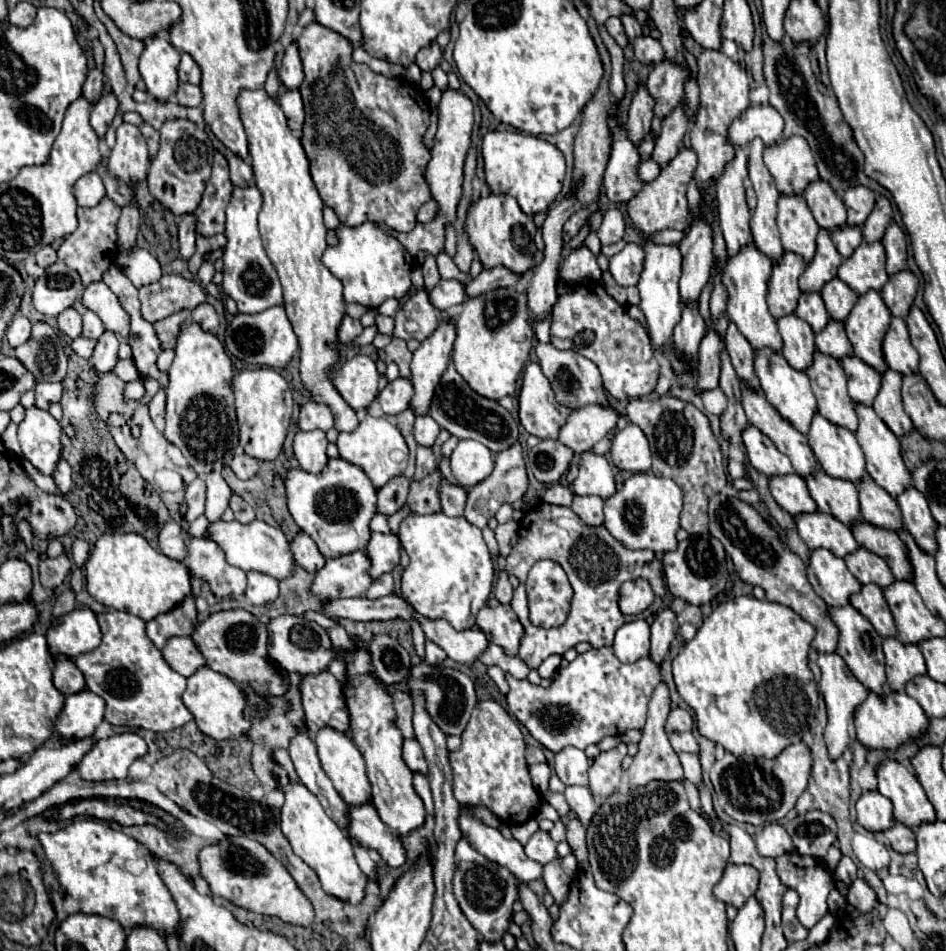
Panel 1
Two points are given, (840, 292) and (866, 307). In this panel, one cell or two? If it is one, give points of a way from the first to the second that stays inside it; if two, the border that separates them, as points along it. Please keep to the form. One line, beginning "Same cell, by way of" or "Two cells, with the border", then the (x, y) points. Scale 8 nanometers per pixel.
Two cells, with the border (844, 321), (845, 318), (847, 318), (847, 316), (849, 315), (849, 312), (851, 312), (851, 310), (853, 309), (853, 306), (857, 303), (858, 296)

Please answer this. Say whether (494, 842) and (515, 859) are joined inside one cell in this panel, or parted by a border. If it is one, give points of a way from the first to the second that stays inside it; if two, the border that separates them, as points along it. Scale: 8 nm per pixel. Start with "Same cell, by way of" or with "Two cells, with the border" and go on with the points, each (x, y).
Same cell, by way of (504, 857)

